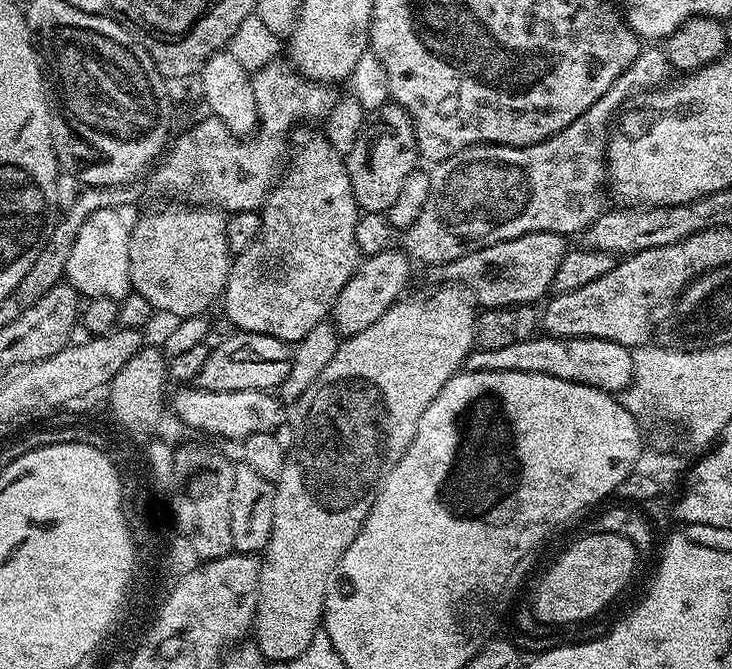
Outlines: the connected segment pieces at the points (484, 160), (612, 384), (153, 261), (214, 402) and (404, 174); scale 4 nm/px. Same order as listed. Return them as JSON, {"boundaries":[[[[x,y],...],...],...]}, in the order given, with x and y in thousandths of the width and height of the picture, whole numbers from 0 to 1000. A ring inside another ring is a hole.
{"boundaries":[[[[876,70],[872,87],[866,87],[863,97],[836,124],[836,132],[828,135],[828,141],[822,141],[822,146],[817,146],[817,152],[811,152],[801,170],[784,176],[779,188],[749,209],[724,218],[645,215],[641,221],[626,224],[626,230],[600,241],[589,253],[587,296],[582,296],[577,320],[566,326],[559,341],[551,342],[549,375],[570,396],[605,398],[630,389],[638,377],[652,377],[654,371],[701,359],[725,347],[760,347],[772,356],[780,354],[780,347],[796,348],[822,315],[820,280],[827,280],[828,275],[833,181],[859,154],[857,149],[867,138],[874,138],[878,132],[895,135],[903,130],[914,118],[913,108],[915,109],[915,97],[906,70]]],[[[734,499],[719,511],[697,511],[697,517],[686,517],[686,523],[648,523],[634,537],[634,550],[641,556],[751,559],[751,565],[768,565],[773,571],[811,577],[817,583],[837,589],[847,589],[866,568],[863,522],[828,505],[768,505]]],[[[235,302],[231,311],[219,311],[214,317],[202,317],[193,326],[187,335],[182,333],[178,341],[178,422],[180,435],[194,439],[194,445],[199,445],[199,451],[205,451],[205,457],[214,468],[225,466],[230,472],[240,472],[239,475],[250,475],[253,472],[279,472],[283,460],[290,453],[299,450],[306,439],[306,429],[311,420],[311,411],[317,402],[317,390],[320,380],[311,366],[311,323],[299,311],[288,308],[264,308],[250,302]]],[[[266,577],[242,580],[246,581],[232,592],[232,616],[268,646],[286,646],[287,650],[302,652],[306,658],[331,661],[342,649],[376,646],[389,626],[389,611],[384,599],[366,583],[320,583],[298,589],[292,583],[276,583]]],[[[531,152],[501,169],[497,191],[484,212],[484,224],[473,229],[478,278],[484,284],[488,308],[497,317],[529,318],[530,311],[538,308],[555,266],[570,256],[568,239],[574,238],[568,191],[555,163]]]]}

